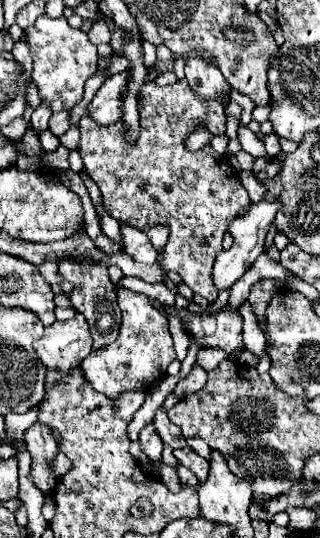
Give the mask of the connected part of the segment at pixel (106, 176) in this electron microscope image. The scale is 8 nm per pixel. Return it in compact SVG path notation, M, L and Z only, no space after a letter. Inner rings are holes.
M177 80L171 86L157 86L155 82L145 84L141 90L143 96L143 106L139 112L139 138L137 142L129 144L125 140L125 124L109 124L103 128L103 142L95 142L95 158L83 158L87 174L97 178L97 186L103 194L103 204L109 210L109 214L115 220L125 220L129 226L145 230L157 224L165 224L171 228L167 246L165 246L165 256L163 264L165 270L173 270L181 276L181 280L197 294L207 298L211 304L217 300L217 288L213 288L213 260L217 252L223 250L221 240L227 232L227 224L241 212L245 210L251 200L247 190L243 188L237 172L229 166L229 160L221 154L217 154L211 146L205 146L201 150L187 150L185 140L199 125L206 126L208 131L214 135L221 135L226 130L225 108L217 100L197 100L193 96L193 90L189 88L189 82Z

